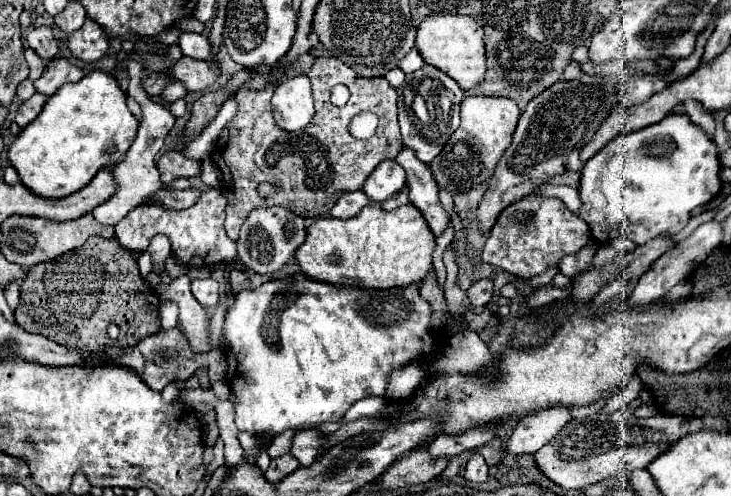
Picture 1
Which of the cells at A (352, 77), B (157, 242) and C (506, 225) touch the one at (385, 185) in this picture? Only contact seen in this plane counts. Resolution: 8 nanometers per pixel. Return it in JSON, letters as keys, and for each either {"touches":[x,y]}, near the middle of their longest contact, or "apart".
{"A":{"touches":[375,168]},"B":"apart","C":"apart"}

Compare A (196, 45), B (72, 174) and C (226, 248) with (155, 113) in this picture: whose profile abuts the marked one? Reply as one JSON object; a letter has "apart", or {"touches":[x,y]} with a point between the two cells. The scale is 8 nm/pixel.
{"A":"apart","B":{"touches":[129,147]},"C":{"touches":[128,212]}}

